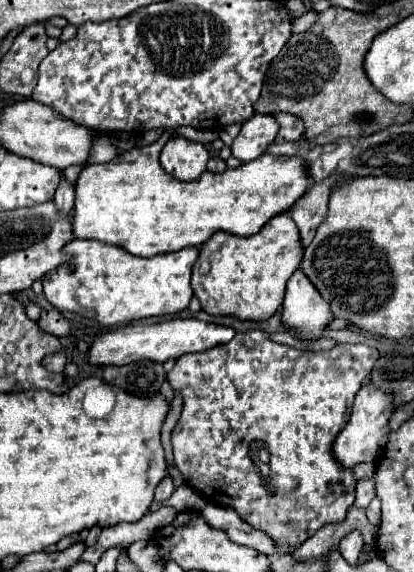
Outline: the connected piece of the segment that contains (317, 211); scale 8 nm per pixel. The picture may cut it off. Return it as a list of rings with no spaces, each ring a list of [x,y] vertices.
[[[333,174],[327,180],[313,184],[307,194],[301,196],[301,200],[297,200],[291,208],[289,208],[289,216],[293,218],[293,222],[299,228],[299,236],[301,236],[301,244],[303,248],[311,244],[317,226],[321,224],[325,212],[327,212],[327,196],[329,196],[329,188],[331,184],[339,182],[341,178],[349,178],[351,174]]]

